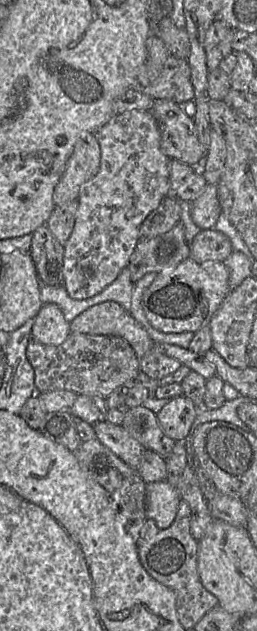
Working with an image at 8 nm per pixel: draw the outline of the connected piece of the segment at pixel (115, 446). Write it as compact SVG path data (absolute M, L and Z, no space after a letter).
M105 420L94 424L96 438L128 466L138 469L146 448L133 438L122 425Z

